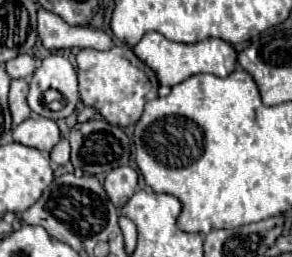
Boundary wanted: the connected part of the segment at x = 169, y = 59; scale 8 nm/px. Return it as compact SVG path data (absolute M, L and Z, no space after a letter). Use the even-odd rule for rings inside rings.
M148 32L134 46L134 52L144 64L148 64L156 72L158 82L162 86L180 84L182 80L188 80L194 74L212 74L212 76L218 76L218 78L226 78L230 72L234 72L236 62L238 62L236 50L224 40L208 38L208 40L202 40L198 44L178 44L178 42L172 42L172 40L164 38L160 32Z

